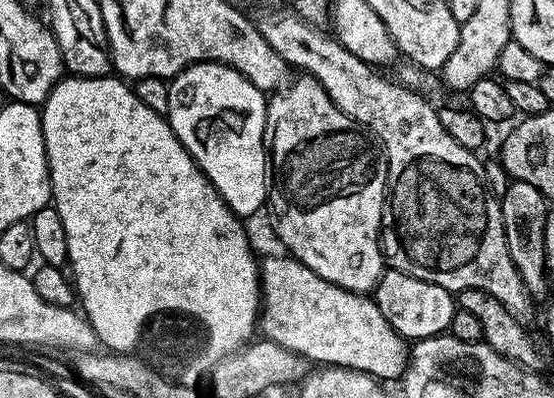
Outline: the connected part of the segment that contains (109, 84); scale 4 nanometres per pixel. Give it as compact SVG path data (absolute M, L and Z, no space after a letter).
M65 76L60 79L60 83L50 92L50 96L42 103L40 110L40 119L42 120L42 136L46 144L46 160L48 161L48 171L50 172L50 180L52 181L52 202L56 207L58 216L62 216L62 224L66 224L66 244L68 245L67 265L72 266L70 269L70 278L74 283L74 289L78 295L78 306L85 318L94 328L97 343L101 347L107 348L109 351L118 354L131 354L134 344L136 344L136 330L140 330L141 324L146 324L148 318L156 318L162 316L166 312L168 306L177 306L180 310L192 310L192 315L200 314L200 318L204 318L204 322L208 322L208 330L212 330L212 342L216 342L216 346L224 346L224 350L228 353L228 346L239 350L253 337L252 333L257 333L258 319L260 316L260 307L262 305L262 295L260 293L260 262L256 254L252 251L252 246L248 243L248 234L244 231L241 219L234 211L224 203L224 197L214 188L214 184L210 184L210 180L198 168L198 164L190 156L190 152L178 140L178 136L172 131L172 125L168 122L167 117L162 114L155 114L150 108L146 108L146 104L142 104L142 100L138 100L135 89L127 81L121 80L116 76L105 76L103 78L77 78L75 76Z

